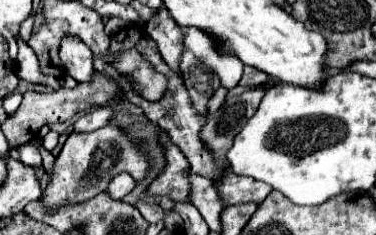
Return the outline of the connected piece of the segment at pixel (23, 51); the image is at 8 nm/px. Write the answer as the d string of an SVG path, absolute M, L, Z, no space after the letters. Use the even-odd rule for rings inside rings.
M20 35L17 36L18 54L17 54L17 76L29 84L39 84L45 88L59 89L59 82L53 76L47 76L39 68L39 60L33 52L31 46L27 46Z

